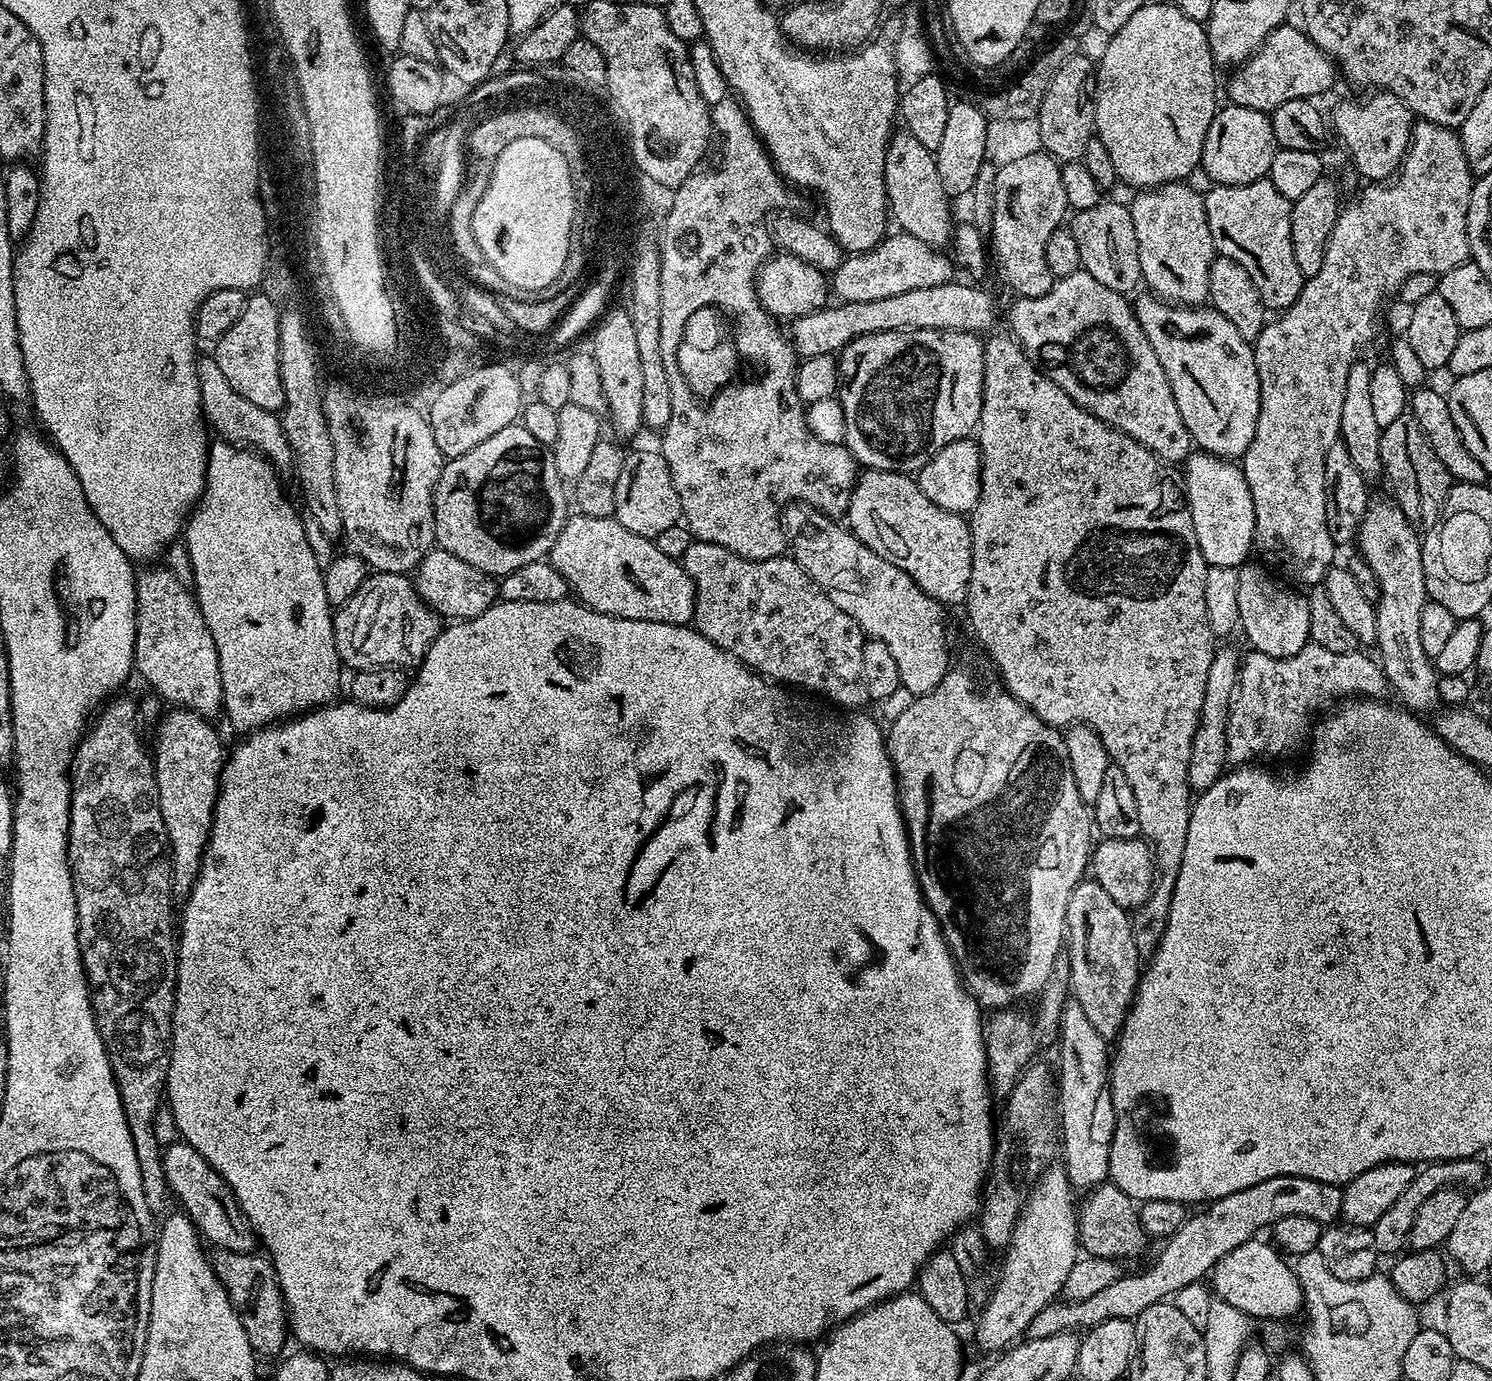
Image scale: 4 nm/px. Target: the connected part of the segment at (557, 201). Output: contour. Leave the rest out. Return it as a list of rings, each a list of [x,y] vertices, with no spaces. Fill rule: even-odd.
[[[518,138],[518,142],[510,142],[510,146],[506,146],[506,150],[502,150],[496,159],[490,186],[486,186],[486,194],[482,194],[478,210],[474,210],[474,238],[488,265],[500,275],[505,285],[520,288],[521,293],[538,291],[550,286],[562,274],[570,250],[571,211],[568,170],[560,153],[552,151],[548,144],[540,143],[540,140]]]

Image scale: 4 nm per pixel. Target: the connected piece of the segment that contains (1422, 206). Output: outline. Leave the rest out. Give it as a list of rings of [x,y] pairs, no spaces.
[[[1420,122],[1413,127],[1412,130],[1412,142],[1408,146],[1408,152],[1404,155],[1404,163],[1400,165],[1394,179],[1391,182],[1372,182],[1360,192],[1360,197],[1357,200],[1352,200],[1343,205],[1340,210],[1340,216],[1334,222],[1334,230],[1330,234],[1330,238],[1326,242],[1326,258],[1322,258],[1322,270],[1318,270],[1318,274],[1307,277],[1305,279],[1302,290],[1298,294],[1298,298],[1295,302],[1289,306],[1289,308],[1283,309],[1279,313],[1280,316],[1276,321],[1265,323],[1264,329],[1256,335],[1254,341],[1254,351],[1256,354],[1256,365],[1258,366],[1258,382],[1260,383],[1260,409],[1258,410],[1258,426],[1254,430],[1254,442],[1250,442],[1250,446],[1246,450],[1246,454],[1242,458],[1242,469],[1244,471],[1244,476],[1246,482],[1249,484],[1250,496],[1253,499],[1254,506],[1254,530],[1255,530],[1255,543],[1254,548],[1258,553],[1260,551],[1259,559],[1263,561],[1269,569],[1275,570],[1285,581],[1291,582],[1293,585],[1301,586],[1300,584],[1316,584],[1319,585],[1324,579],[1325,573],[1328,572],[1329,568],[1333,567],[1334,560],[1332,560],[1332,555],[1338,551],[1337,545],[1332,539],[1330,530],[1326,526],[1326,518],[1328,517],[1328,495],[1326,494],[1326,450],[1330,450],[1330,446],[1337,444],[1340,438],[1340,423],[1342,422],[1342,402],[1346,399],[1346,377],[1350,375],[1350,366],[1354,366],[1361,359],[1360,351],[1371,342],[1372,339],[1376,336],[1376,319],[1380,316],[1380,307],[1384,304],[1384,299],[1387,298],[1388,292],[1392,294],[1399,293],[1402,282],[1406,282],[1406,278],[1410,278],[1410,274],[1418,274],[1419,272],[1434,272],[1441,273],[1446,270],[1454,270],[1454,266],[1459,264],[1467,264],[1470,260],[1470,253],[1468,251],[1468,207],[1470,206],[1470,198],[1472,197],[1472,185],[1474,183],[1474,173],[1471,166],[1468,165],[1468,155],[1464,153],[1464,143],[1460,140],[1459,135],[1453,129],[1447,128],[1446,126],[1438,126],[1437,124],[1430,124],[1427,122]]]

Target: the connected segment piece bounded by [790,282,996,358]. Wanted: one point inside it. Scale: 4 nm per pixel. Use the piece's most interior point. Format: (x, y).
(952, 307)

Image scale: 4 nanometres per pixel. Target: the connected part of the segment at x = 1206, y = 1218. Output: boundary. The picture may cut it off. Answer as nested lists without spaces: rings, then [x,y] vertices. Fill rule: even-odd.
[[[1275,1176],[1264,1182],[1255,1183],[1254,1186],[1246,1187],[1245,1190],[1235,1191],[1234,1194],[1228,1194],[1225,1198],[1211,1201],[1206,1207],[1203,1207],[1198,1214],[1189,1215],[1184,1221],[1182,1227],[1170,1236],[1163,1243],[1163,1248],[1155,1260],[1154,1264],[1146,1271],[1140,1274],[1124,1274],[1110,1286],[1106,1286],[1090,1298],[1078,1301],[1053,1300],[1045,1308],[1040,1310],[1028,1325],[1026,1334],[1031,1340],[1038,1338],[1052,1337],[1056,1333],[1073,1331],[1092,1327],[1100,1324],[1102,1321],[1110,1321],[1114,1318],[1123,1320],[1134,1320],[1137,1316],[1154,1304],[1161,1303],[1167,1299],[1170,1294],[1174,1294],[1198,1281],[1204,1279],[1215,1268],[1217,1262],[1225,1257],[1230,1250],[1237,1249],[1244,1245],[1246,1241],[1253,1239],[1259,1232],[1258,1230],[1268,1226],[1275,1225],[1284,1217],[1298,1216],[1310,1217],[1318,1221],[1322,1226],[1328,1226],[1335,1223],[1340,1217],[1343,1189],[1336,1184],[1320,1183],[1316,1179],[1298,1178],[1297,1176]]]

